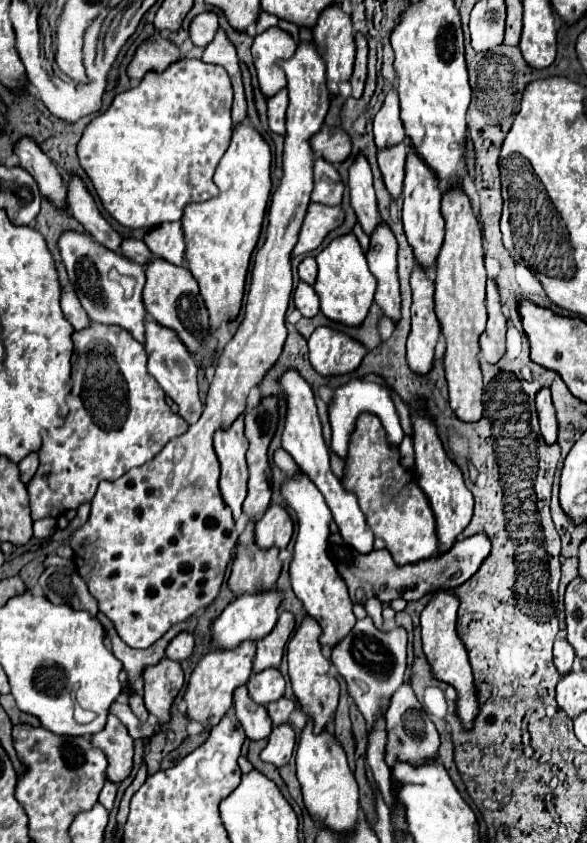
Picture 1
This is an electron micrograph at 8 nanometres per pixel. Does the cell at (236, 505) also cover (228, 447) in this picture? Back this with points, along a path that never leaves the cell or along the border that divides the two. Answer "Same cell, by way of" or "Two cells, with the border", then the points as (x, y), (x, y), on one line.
Same cell, by way of (234, 476)

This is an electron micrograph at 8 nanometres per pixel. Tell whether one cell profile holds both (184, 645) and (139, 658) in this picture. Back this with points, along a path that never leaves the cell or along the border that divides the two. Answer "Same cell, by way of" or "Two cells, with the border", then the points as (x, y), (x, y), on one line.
Two cells, with the border (165, 657), (166, 648), (168, 647), (168, 644), (172, 641), (172, 638), (174, 638), (174, 636), (177, 636), (180, 632), (188, 631)

